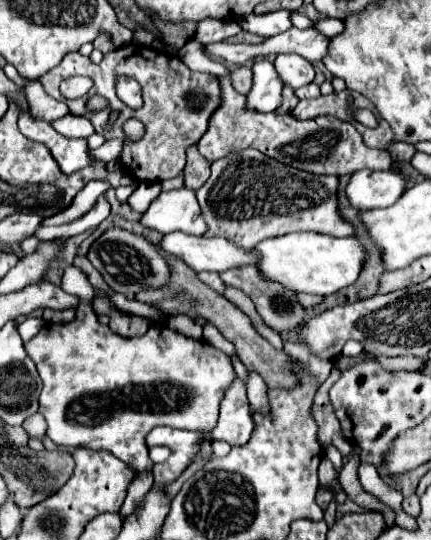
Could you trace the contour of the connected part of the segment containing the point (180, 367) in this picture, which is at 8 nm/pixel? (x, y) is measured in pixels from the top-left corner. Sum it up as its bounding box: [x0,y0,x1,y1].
[25,265,237,520]

